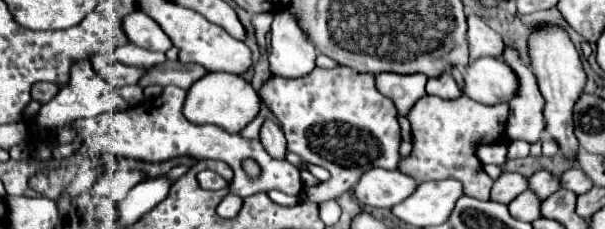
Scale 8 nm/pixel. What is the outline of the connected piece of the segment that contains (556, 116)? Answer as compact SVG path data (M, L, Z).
M544 24L538 28L532 28L530 40L530 58L532 58L532 70L538 78L540 92L546 100L544 106L544 118L546 118L546 132L560 144L560 150L568 154L570 158L576 156L578 142L574 136L574 122L572 122L572 106L576 104L576 98L582 94L582 88L586 84L586 74L582 70L580 56L570 42L568 34L562 28L556 28L552 24Z

